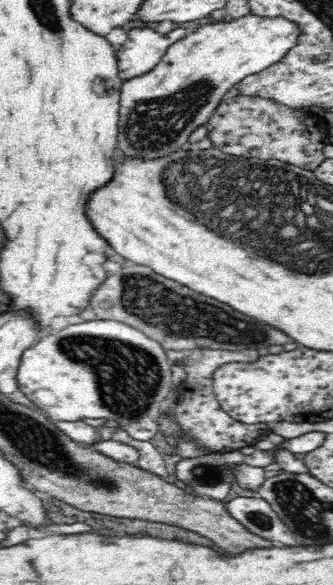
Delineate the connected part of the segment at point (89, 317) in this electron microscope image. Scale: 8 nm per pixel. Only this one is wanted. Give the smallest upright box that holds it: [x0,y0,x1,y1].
[79,264,292,351]

